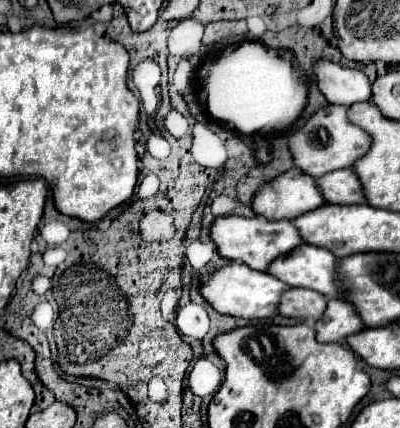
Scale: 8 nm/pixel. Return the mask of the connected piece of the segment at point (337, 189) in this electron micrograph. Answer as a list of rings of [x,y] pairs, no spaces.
[[[338,169],[316,179],[326,203],[360,205],[366,203],[362,183],[352,169]]]

